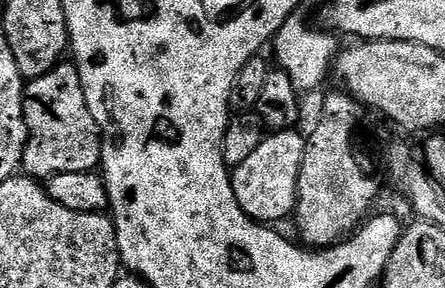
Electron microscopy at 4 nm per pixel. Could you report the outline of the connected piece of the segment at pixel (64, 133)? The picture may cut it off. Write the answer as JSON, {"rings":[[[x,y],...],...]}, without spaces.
{"rings":[[[61,61],[57,67],[50,69],[50,73],[37,79],[27,80],[24,89],[24,120],[28,130],[28,144],[24,150],[23,174],[37,181],[47,181],[58,173],[96,171],[101,166],[106,147],[103,142],[100,144],[102,132],[90,113],[90,105],[86,105],[82,77],[78,73],[75,62]]]}

